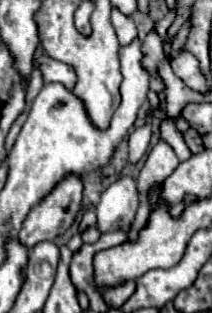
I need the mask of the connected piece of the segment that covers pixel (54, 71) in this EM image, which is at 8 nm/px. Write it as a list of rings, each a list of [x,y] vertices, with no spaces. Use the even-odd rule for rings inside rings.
[[[40,55],[34,65],[40,69],[44,83],[62,83],[66,85],[66,89],[74,87],[74,69],[70,69],[66,63],[60,63],[48,55]]]

